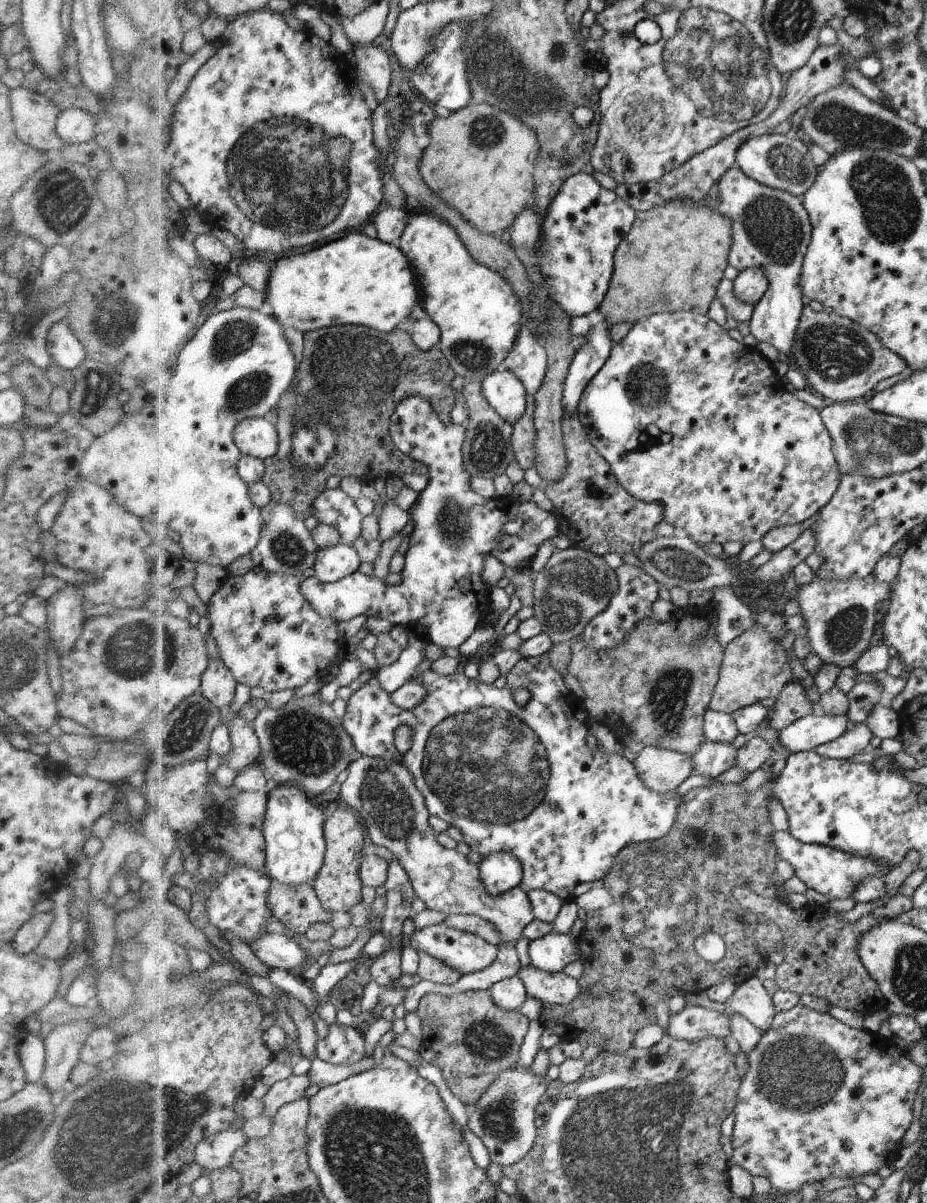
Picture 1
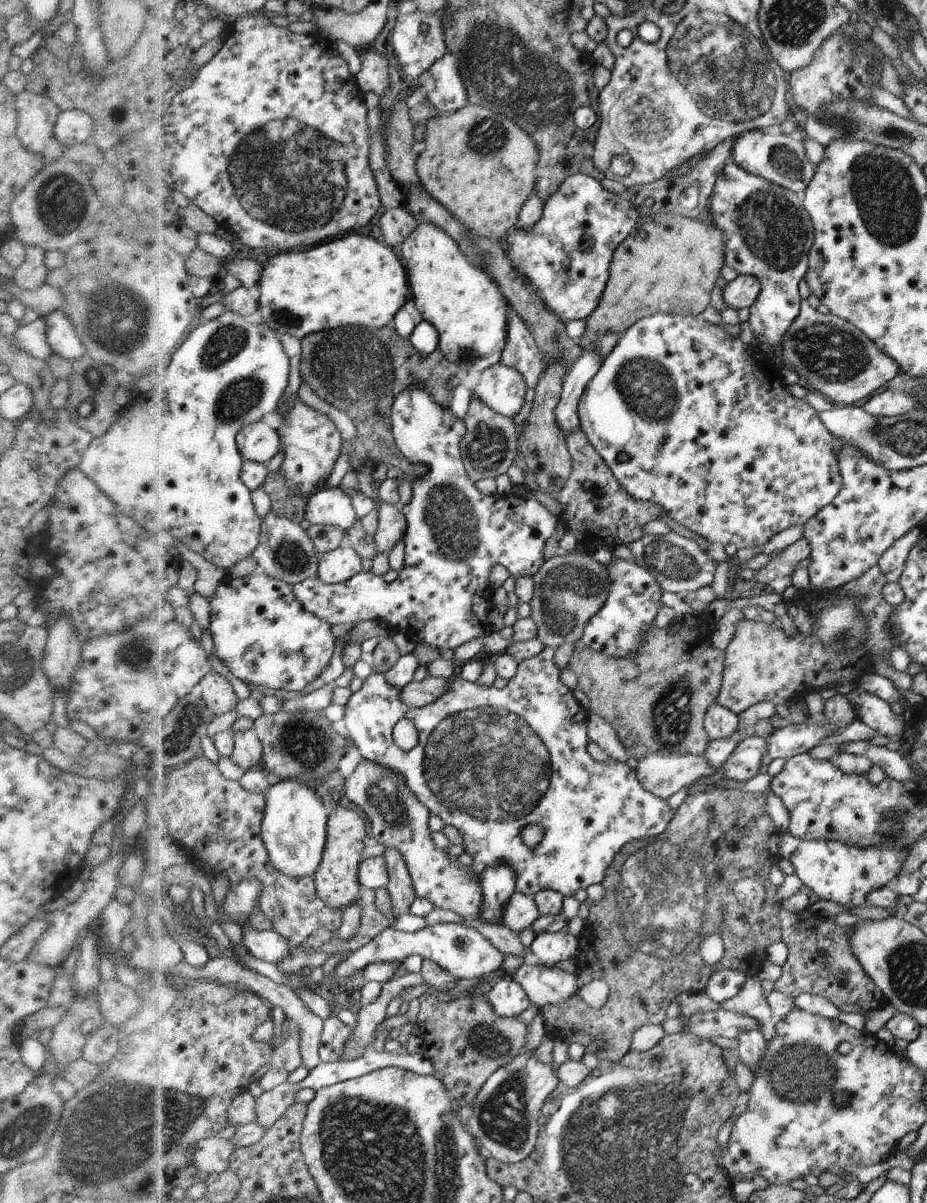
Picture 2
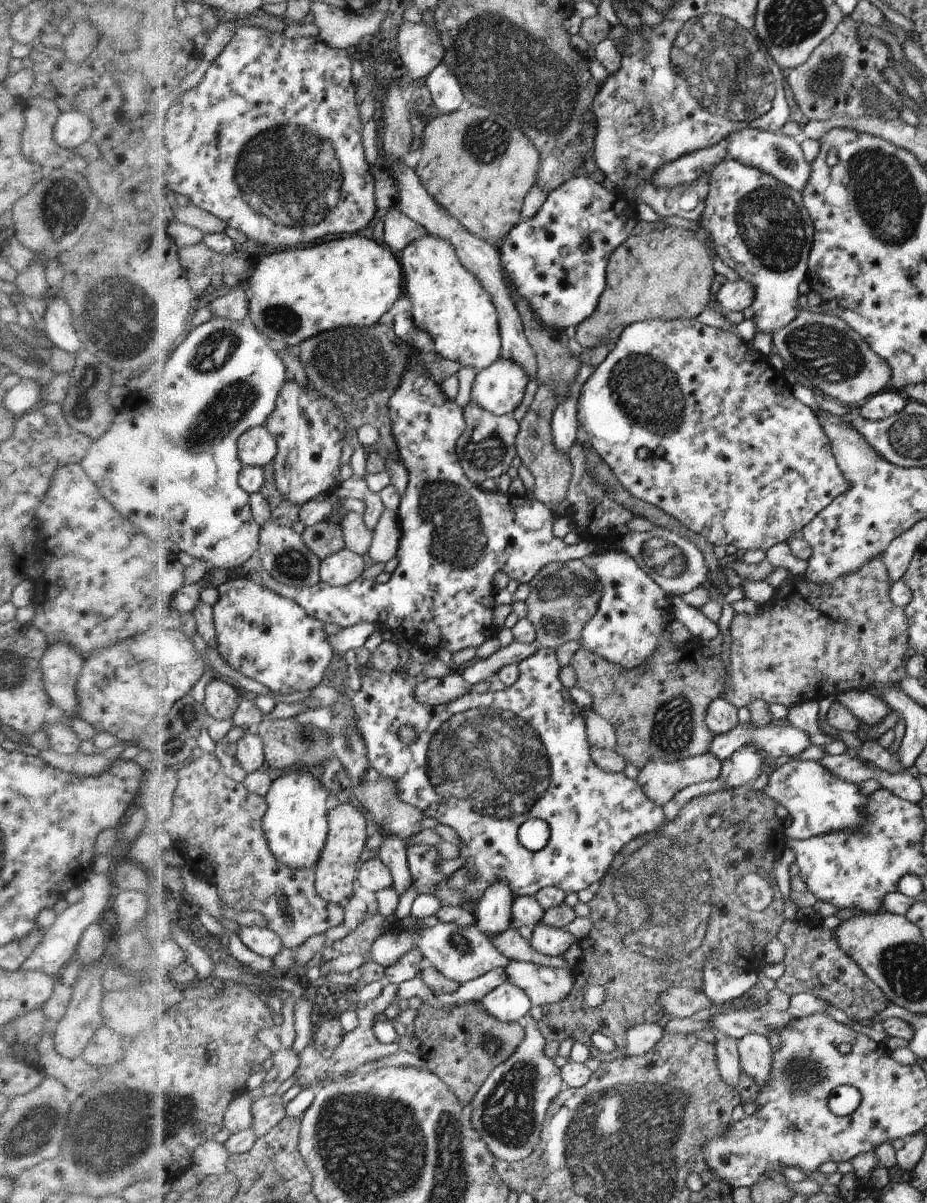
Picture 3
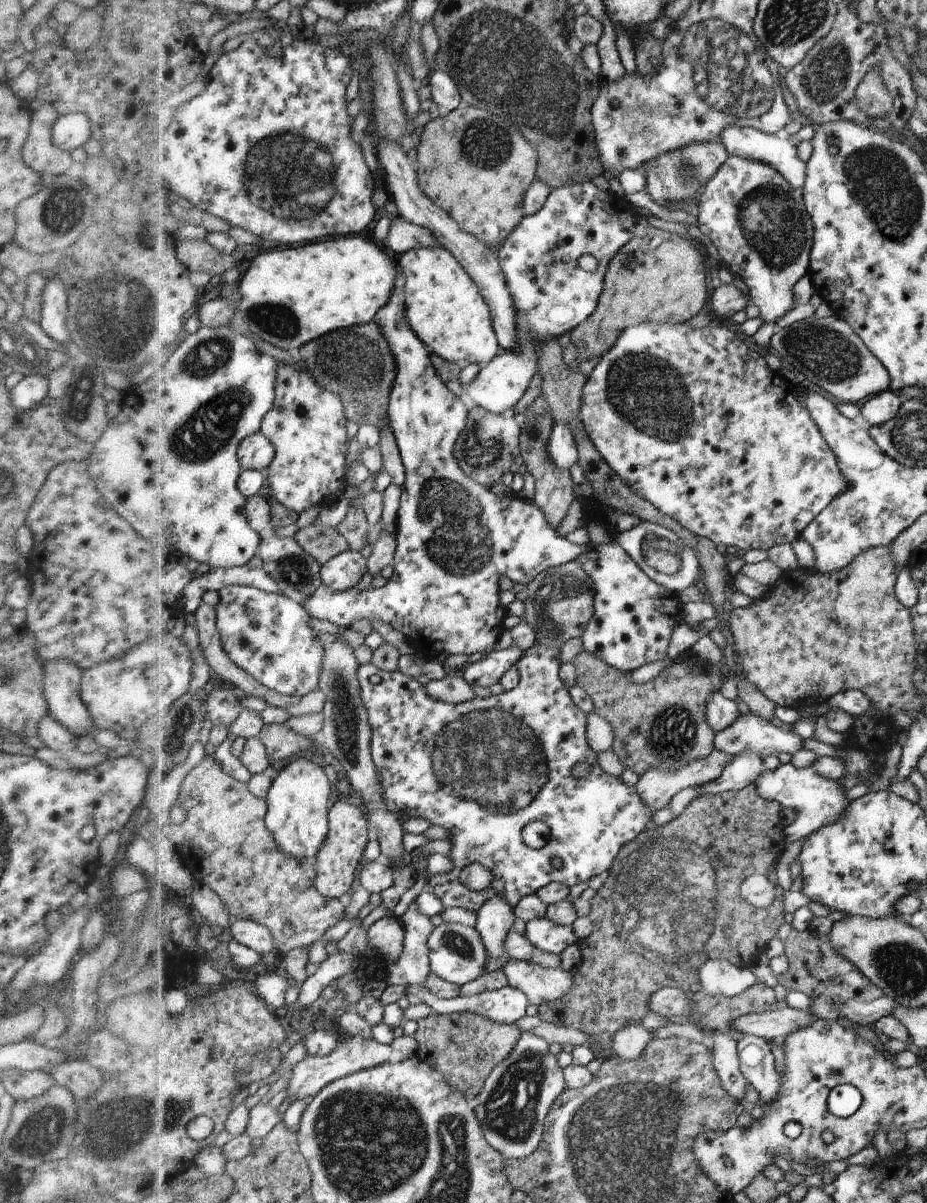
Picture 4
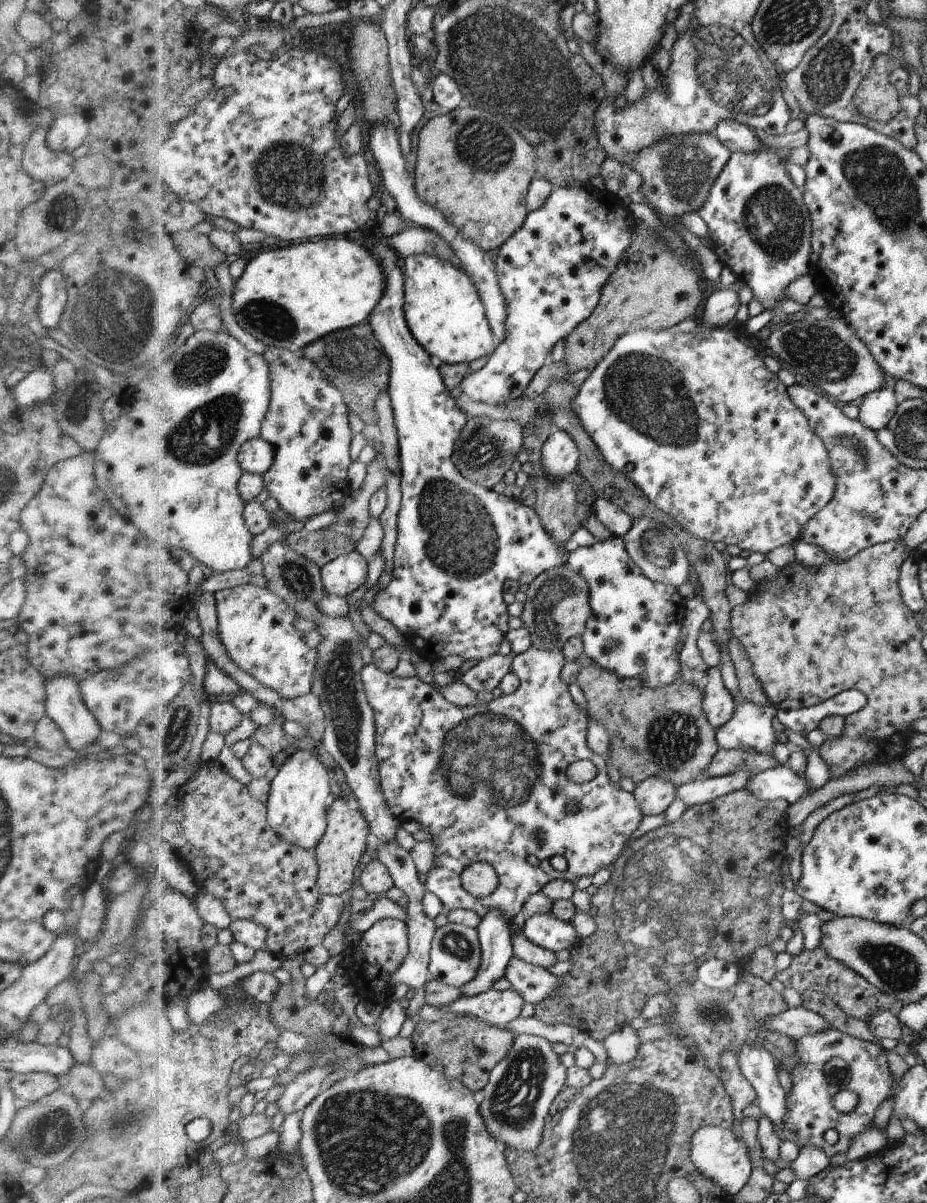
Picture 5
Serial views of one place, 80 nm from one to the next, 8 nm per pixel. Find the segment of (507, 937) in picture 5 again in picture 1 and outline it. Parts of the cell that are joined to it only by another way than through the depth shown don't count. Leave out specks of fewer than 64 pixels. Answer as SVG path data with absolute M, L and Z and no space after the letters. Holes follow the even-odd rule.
M490 853L480 862L482 882L490 895L501 895L522 880L522 869L518 859L510 853Z

